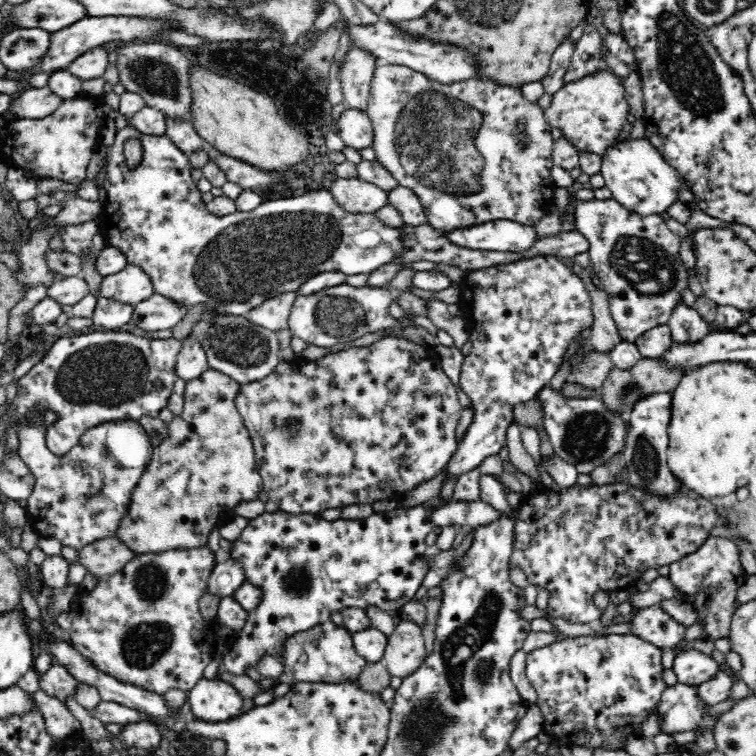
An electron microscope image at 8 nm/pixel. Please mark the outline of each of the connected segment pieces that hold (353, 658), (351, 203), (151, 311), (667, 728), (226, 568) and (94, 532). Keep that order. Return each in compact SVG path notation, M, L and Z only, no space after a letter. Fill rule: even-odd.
M331 620L324 624L316 624L314 628L288 636L284 640L284 654L281 662L285 673L279 679L265 677L258 683L262 692L273 690L284 681L292 685L297 683L342 684L356 681L367 660L362 658L355 649L351 632L345 627L335 625Z
M358 176L354 178L337 177L332 182L329 193L332 194L340 208L352 214L376 212L389 204L388 191L370 182L364 182Z
M152 294L148 300L134 307L131 324L149 332L173 329L190 308L177 304L162 294Z
M682 684L668 686L661 694L656 712L659 714L659 723L663 727L662 733L673 734L693 731L696 736L700 731L714 733L717 717L704 715L704 704L697 695L697 687L694 685ZM698 726L706 727L709 730L696 730Z
M229 558L217 563L208 579L206 591L220 598L233 595L245 581L244 569L239 562Z
M38 411L27 423L17 428L17 453L30 472L35 476L33 491L25 500L27 520L40 537L56 538L62 546L71 546L76 550L87 544L104 538L112 538L118 532L118 523L129 507L134 485L140 480L146 465L154 451L148 433L139 421L122 420L97 424L84 432L73 450L62 456L56 456L46 446L46 430L56 420L52 411Z

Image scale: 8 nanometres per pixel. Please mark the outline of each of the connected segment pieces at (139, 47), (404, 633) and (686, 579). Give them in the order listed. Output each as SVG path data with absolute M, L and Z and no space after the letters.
M150 40L141 42L116 42L110 46L110 52L115 54L116 69L118 69L119 80L125 86L126 91L137 92L143 96L144 102L156 108L167 118L181 118L191 120L192 117L192 89L190 89L190 68L192 63L181 52L181 48L165 41Z
M398 616L382 658L390 676L403 679L416 672L426 658L424 648L426 644L421 627L408 618Z
M709 537L696 552L670 564L668 574L679 592L677 596L686 598L698 618L703 618L707 636L712 640L730 634L731 618L740 606L735 601L736 592L747 576L740 564L738 547L728 538L719 537Z

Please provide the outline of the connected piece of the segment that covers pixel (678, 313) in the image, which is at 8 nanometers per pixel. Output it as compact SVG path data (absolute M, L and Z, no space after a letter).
M682 300L674 306L667 323L672 333L672 340L678 345L694 344L704 339L709 333L709 324L700 317L695 307L688 307Z

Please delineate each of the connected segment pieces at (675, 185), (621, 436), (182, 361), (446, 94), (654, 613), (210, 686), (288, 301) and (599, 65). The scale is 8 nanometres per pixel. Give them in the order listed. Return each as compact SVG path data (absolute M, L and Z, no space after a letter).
M645 137L614 141L602 156L599 173L605 186L612 191L613 198L624 208L642 216L666 212L673 202L679 200L678 188L685 188L681 176Z
M546 386L536 400L544 411L544 431L552 444L555 454L576 467L578 474L590 475L598 466L604 466L618 452L623 452L627 435L625 417L608 409L606 404L595 397L565 398L560 391Z
M188 336L181 342L181 349L176 359L174 371L177 378L182 378L182 380L188 382L188 380L198 378L208 369L209 366L203 346L197 339Z
M379 63L374 68L374 76L371 82L371 89L370 89L370 98L369 103L367 104L367 109L365 110L367 115L370 117L372 126L373 126L373 143L371 147L374 149L375 152L375 160L378 161L390 174L399 182L400 186L404 186L406 188L410 188L410 190L414 191L414 194L418 196L420 202L423 206L423 211L426 215L427 222L432 225L437 231L442 232L452 232L454 229L462 229L468 228L469 226L484 224L488 221L493 220L514 220L514 222L534 226L538 224L538 221L549 212L550 208L554 206L554 190L556 190L557 186L554 183L552 177L550 177L550 169L554 166L554 161L552 160L552 151L553 151L553 144L554 140L552 139L552 135L550 135L551 126L548 124L546 117L544 117L544 109L542 109L538 103L530 102L522 95L522 91L520 87L514 87L514 85L502 85L492 79L482 79L478 80L477 78L468 78L468 80L462 80L462 82L454 82L454 84L440 84L434 80L430 80L426 75L422 74L421 72L416 72L407 66L400 66L397 64L385 64Z
M659 604L638 609L628 623L633 624L633 633L655 647L671 649L685 639L686 626L677 622Z
M201 678L187 695L191 711L202 721L220 722L240 714L244 698L228 682Z
M294 291L271 297L247 313L247 319L253 324L272 332L288 329L291 308L298 296L297 291Z
M586 22L582 38L577 40L575 50L564 73L564 84L580 80L588 74L608 70L608 62L601 58L603 42L596 27Z

